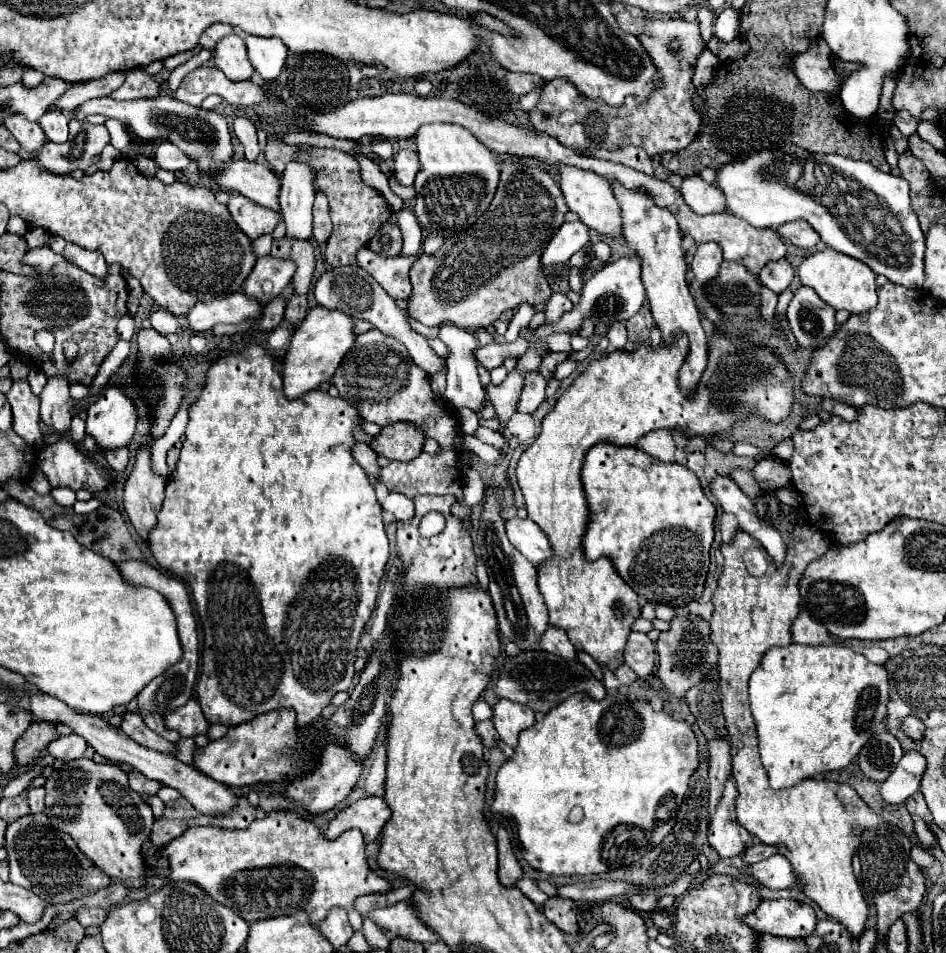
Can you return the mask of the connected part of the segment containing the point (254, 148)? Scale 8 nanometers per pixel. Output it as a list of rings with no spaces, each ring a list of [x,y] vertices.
[[[239,116],[233,122],[233,132],[239,138],[239,142],[245,146],[245,160],[249,160],[249,162],[257,160],[261,150],[259,150],[259,144],[257,144],[257,132],[255,132],[253,122],[245,116]]]

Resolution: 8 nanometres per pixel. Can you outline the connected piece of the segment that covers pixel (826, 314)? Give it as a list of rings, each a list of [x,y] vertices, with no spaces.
[[[801,286],[795,292],[787,318],[797,344],[803,348],[823,346],[837,330],[835,310],[829,304],[823,304],[823,300],[819,300],[819,296],[807,286]]]

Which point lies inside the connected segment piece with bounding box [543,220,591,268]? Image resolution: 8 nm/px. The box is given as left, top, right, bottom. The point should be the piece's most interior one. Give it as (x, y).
(572, 236)

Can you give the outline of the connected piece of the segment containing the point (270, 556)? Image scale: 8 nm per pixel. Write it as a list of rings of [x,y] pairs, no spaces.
[[[249,346],[241,354],[231,354],[209,366],[207,382],[203,384],[201,394],[189,412],[189,424],[185,428],[185,442],[177,468],[167,478],[165,502],[157,514],[157,528],[149,534],[149,548],[159,566],[185,580],[191,586],[195,598],[203,628],[203,654],[201,674],[197,680],[197,702],[207,722],[237,726],[259,714],[291,708],[297,712],[297,726],[305,728],[323,714],[323,708],[329,706],[333,694],[351,688],[355,674],[353,664],[357,658],[357,642],[375,608],[379,580],[389,560],[389,540],[383,530],[381,508],[375,498],[373,484],[367,478],[365,470],[351,456],[351,446],[355,444],[353,428],[361,422],[363,420],[357,408],[353,408],[347,400],[333,398],[321,390],[307,392],[297,400],[287,400],[283,394],[283,378],[277,370],[277,362],[261,346]]]

